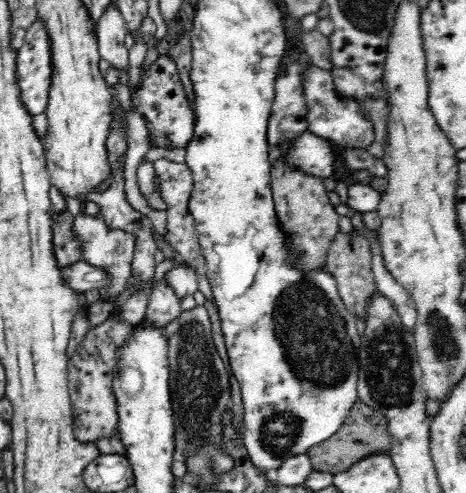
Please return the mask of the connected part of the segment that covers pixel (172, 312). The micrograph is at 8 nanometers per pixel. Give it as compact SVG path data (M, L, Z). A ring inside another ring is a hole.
M162 279L151 290L144 321L153 328L164 330L172 320L180 317L182 312L180 299L174 294L174 289Z

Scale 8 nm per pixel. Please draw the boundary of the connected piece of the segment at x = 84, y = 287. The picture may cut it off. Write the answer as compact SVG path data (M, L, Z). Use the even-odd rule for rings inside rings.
M84 261L60 268L60 277L77 294L86 293L92 289L100 289L108 284L108 275L104 270Z

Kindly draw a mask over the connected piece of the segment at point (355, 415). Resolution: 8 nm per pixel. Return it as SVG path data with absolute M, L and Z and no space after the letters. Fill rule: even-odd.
M358 400L352 407L349 418L340 430L328 440L320 443L308 452L314 471L344 472L357 461L363 460L370 452L389 452L390 439L387 431L387 419L380 413Z

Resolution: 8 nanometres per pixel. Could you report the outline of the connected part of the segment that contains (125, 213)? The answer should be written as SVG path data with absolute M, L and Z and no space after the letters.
M113 172L111 178L111 182L105 190L92 191L76 198L83 202L96 203L101 210L102 219L110 229L130 228L142 219L144 214L136 212L127 202L122 173Z

